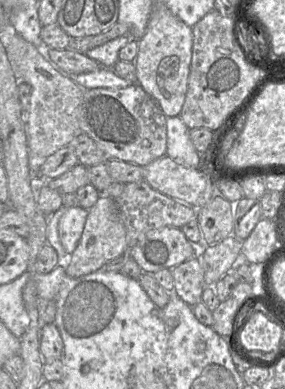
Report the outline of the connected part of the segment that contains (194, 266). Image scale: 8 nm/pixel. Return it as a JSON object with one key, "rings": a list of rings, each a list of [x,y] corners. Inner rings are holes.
{"rings":[[[193,257],[169,270],[173,278],[174,293],[189,306],[199,303],[204,290],[203,270],[199,259]]]}

